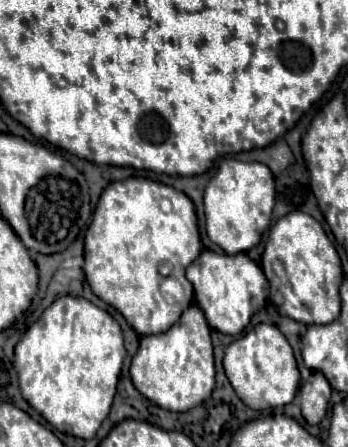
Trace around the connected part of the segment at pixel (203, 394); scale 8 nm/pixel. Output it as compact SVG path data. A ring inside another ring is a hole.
M197 305L187 307L169 331L141 339L139 351L131 361L131 381L135 389L151 403L175 413L195 409L211 397L211 391L215 388L211 329Z

